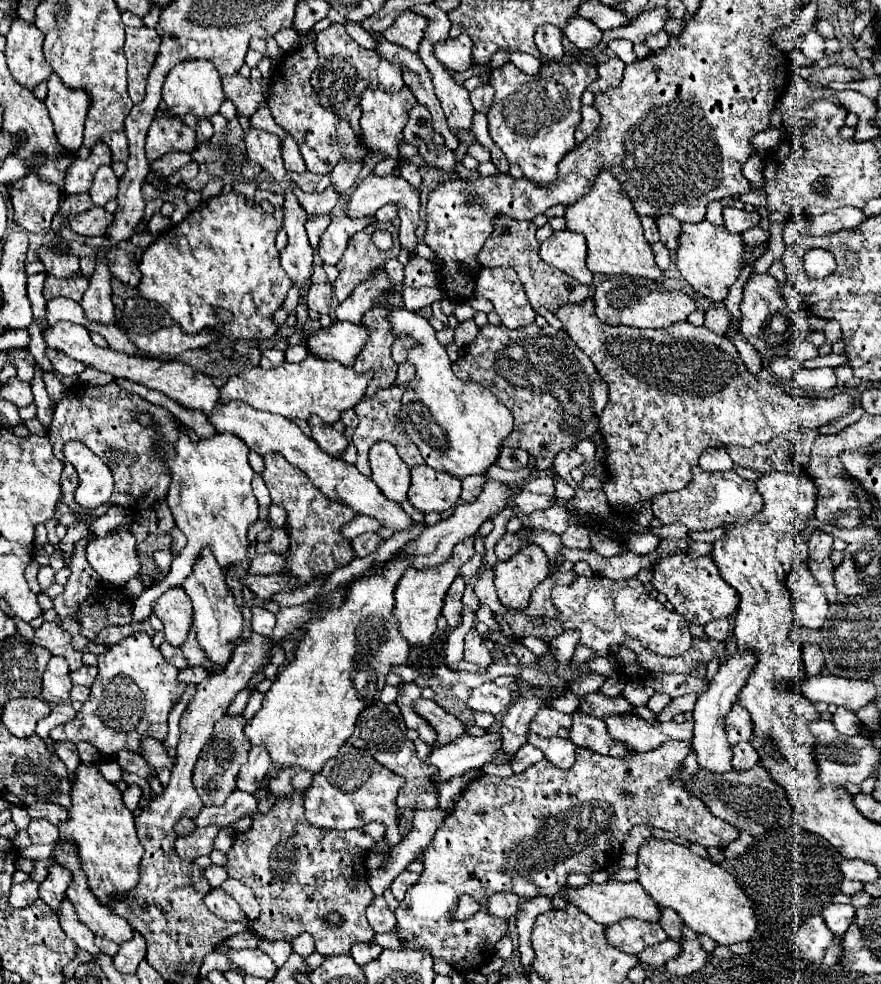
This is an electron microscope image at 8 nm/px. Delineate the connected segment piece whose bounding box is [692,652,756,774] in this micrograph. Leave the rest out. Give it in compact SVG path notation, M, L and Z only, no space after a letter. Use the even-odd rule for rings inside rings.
M736 652L730 656L718 670L712 682L708 682L708 690L698 696L696 706L692 710L694 714L694 738L692 738L692 748L696 752L698 764L702 770L708 770L712 774L726 774L732 770L732 748L726 740L724 732L724 716L732 708L732 704L738 700L740 690L744 688L752 668L756 666L756 654L754 652Z

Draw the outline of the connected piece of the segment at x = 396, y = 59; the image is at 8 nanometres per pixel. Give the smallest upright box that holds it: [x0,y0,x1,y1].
[372,36,440,106]

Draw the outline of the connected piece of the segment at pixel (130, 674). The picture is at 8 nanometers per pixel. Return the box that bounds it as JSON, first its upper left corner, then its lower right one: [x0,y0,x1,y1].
[50,632,186,756]

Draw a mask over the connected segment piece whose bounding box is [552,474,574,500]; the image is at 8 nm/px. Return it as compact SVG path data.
M554 474L552 476L554 480L556 480L556 496L558 498L562 498L562 500L568 500L568 498L572 498L572 492L574 492L574 488L568 484L568 482L564 482L558 474Z

